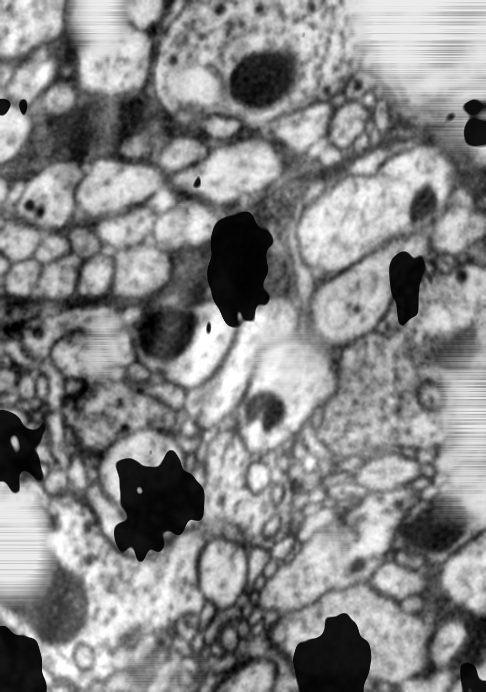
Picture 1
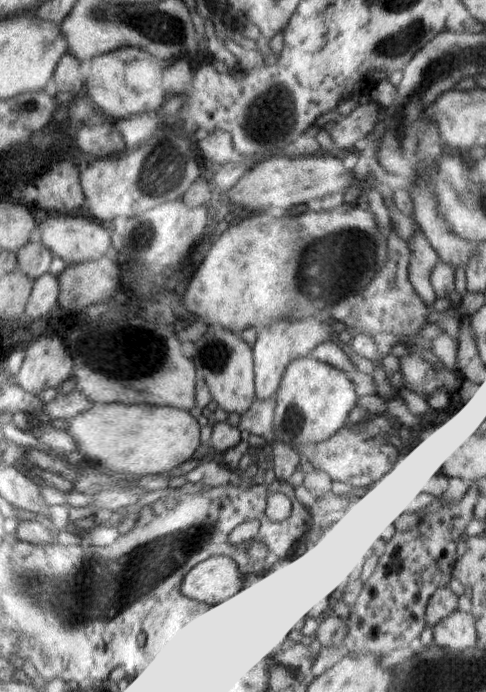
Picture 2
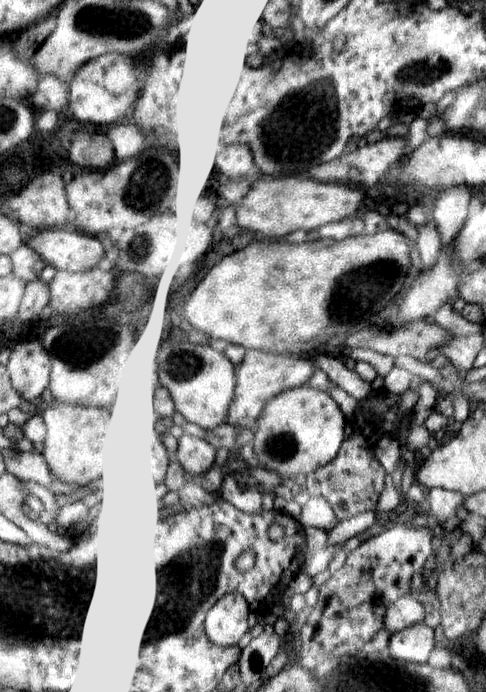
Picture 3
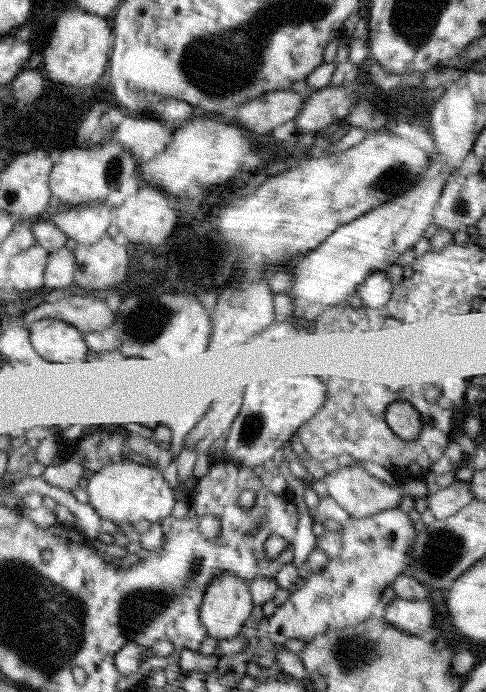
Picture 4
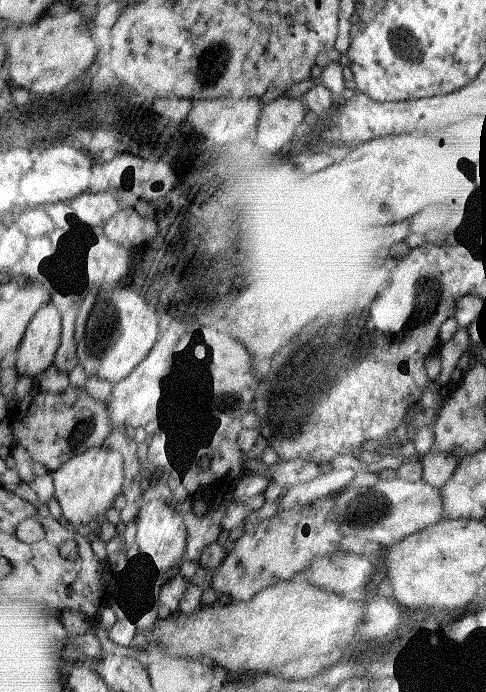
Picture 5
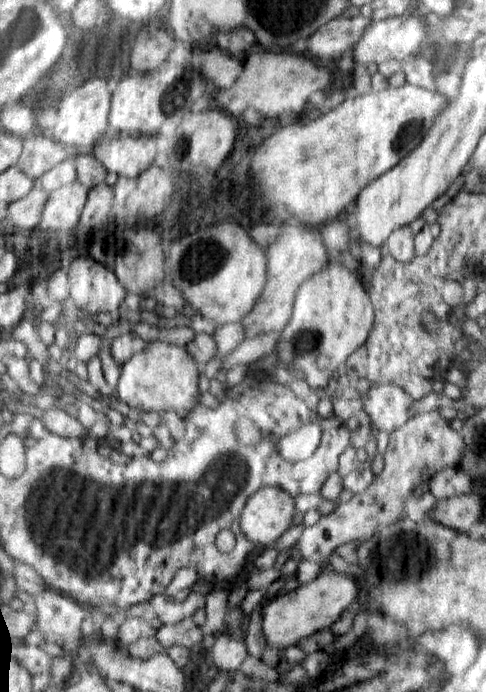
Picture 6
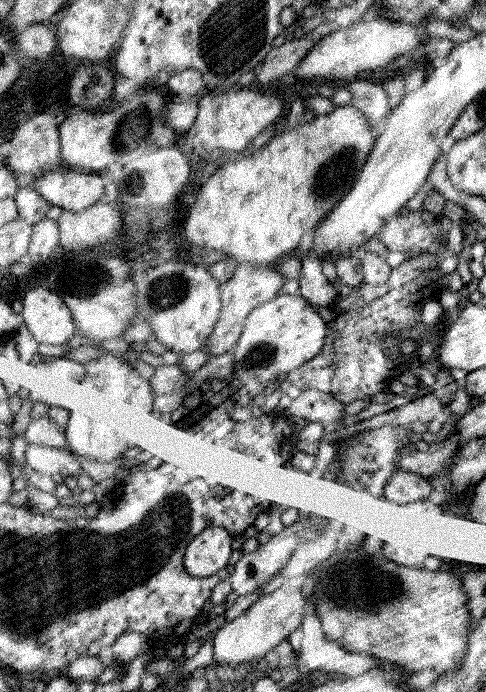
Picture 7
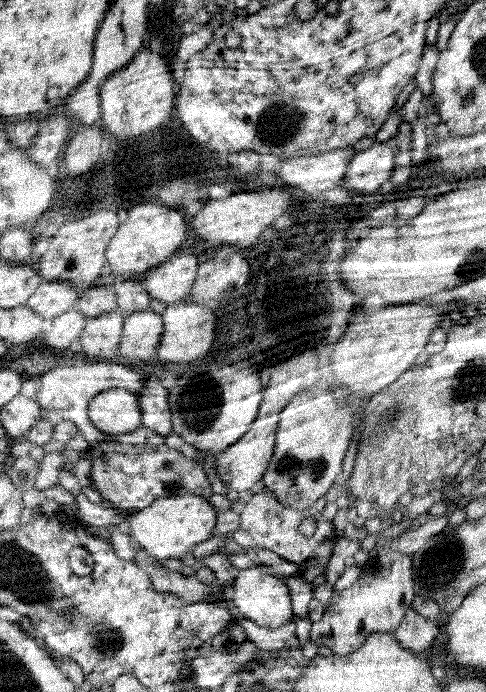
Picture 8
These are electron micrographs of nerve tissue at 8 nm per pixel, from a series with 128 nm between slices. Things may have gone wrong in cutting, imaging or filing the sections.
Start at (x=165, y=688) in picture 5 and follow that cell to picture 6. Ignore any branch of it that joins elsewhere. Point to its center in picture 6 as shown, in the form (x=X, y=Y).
(x=311, y=609)

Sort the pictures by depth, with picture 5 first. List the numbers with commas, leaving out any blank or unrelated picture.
5, 8, 1, 4, 6, 7, 3, 2

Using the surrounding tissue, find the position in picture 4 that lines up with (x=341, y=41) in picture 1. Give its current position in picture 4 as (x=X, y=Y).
(x=299, y=37)

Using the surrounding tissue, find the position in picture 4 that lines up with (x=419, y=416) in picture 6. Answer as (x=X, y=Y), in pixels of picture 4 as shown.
(x=382, y=511)

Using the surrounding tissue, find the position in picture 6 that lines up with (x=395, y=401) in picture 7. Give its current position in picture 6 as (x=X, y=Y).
(x=438, y=387)

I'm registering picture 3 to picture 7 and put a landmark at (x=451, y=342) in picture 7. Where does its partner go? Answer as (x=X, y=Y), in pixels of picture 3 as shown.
(x=456, y=459)

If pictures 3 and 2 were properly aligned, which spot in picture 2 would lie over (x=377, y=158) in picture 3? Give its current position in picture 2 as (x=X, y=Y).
(x=347, y=138)

